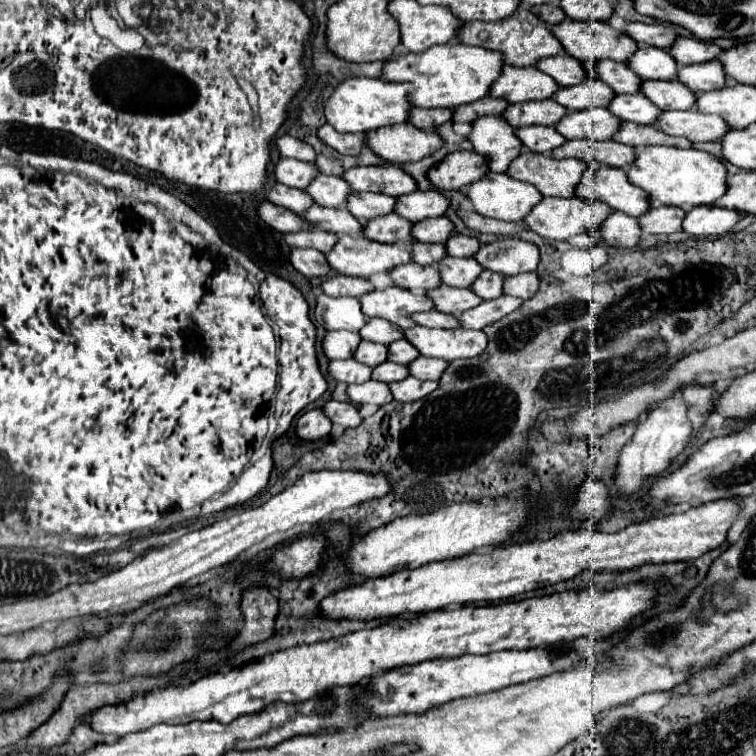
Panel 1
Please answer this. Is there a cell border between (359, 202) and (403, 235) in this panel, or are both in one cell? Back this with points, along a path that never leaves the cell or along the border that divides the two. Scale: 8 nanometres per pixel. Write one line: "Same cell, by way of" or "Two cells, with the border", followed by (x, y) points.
Two cells, with the border (365, 222), (370, 221), (370, 219), (375, 219), (376, 217), (381, 217), (384, 215), (389, 215), (390, 213), (395, 213)

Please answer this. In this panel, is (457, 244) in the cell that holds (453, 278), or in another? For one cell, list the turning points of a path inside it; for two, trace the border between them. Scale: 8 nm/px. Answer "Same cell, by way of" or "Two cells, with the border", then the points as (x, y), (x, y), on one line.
Two cells, with the border (447, 256), (452, 256), (455, 258), (474, 257)

